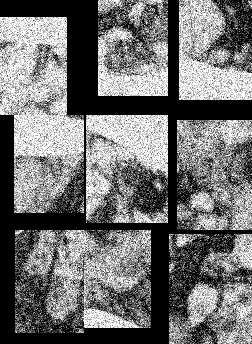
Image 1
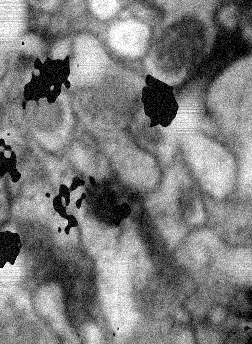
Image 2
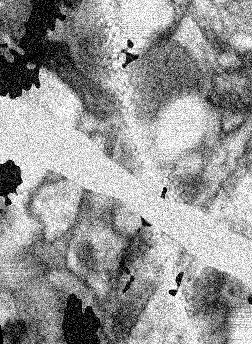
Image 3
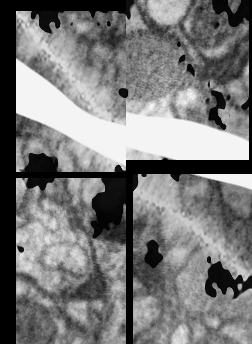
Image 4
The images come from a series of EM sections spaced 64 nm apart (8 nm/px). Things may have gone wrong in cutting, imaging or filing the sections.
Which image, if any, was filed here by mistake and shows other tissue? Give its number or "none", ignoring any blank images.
none

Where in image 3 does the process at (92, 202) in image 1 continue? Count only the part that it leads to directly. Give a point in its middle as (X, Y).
(101, 283)

